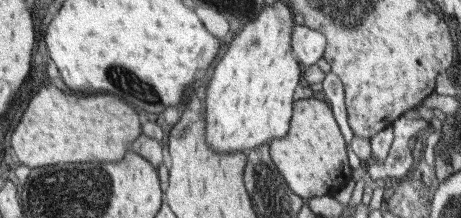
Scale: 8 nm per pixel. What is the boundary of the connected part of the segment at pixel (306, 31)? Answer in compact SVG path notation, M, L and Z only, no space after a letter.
M296 25L292 32L293 55L303 67L309 67L323 59L327 37L316 29L310 29L304 25Z

